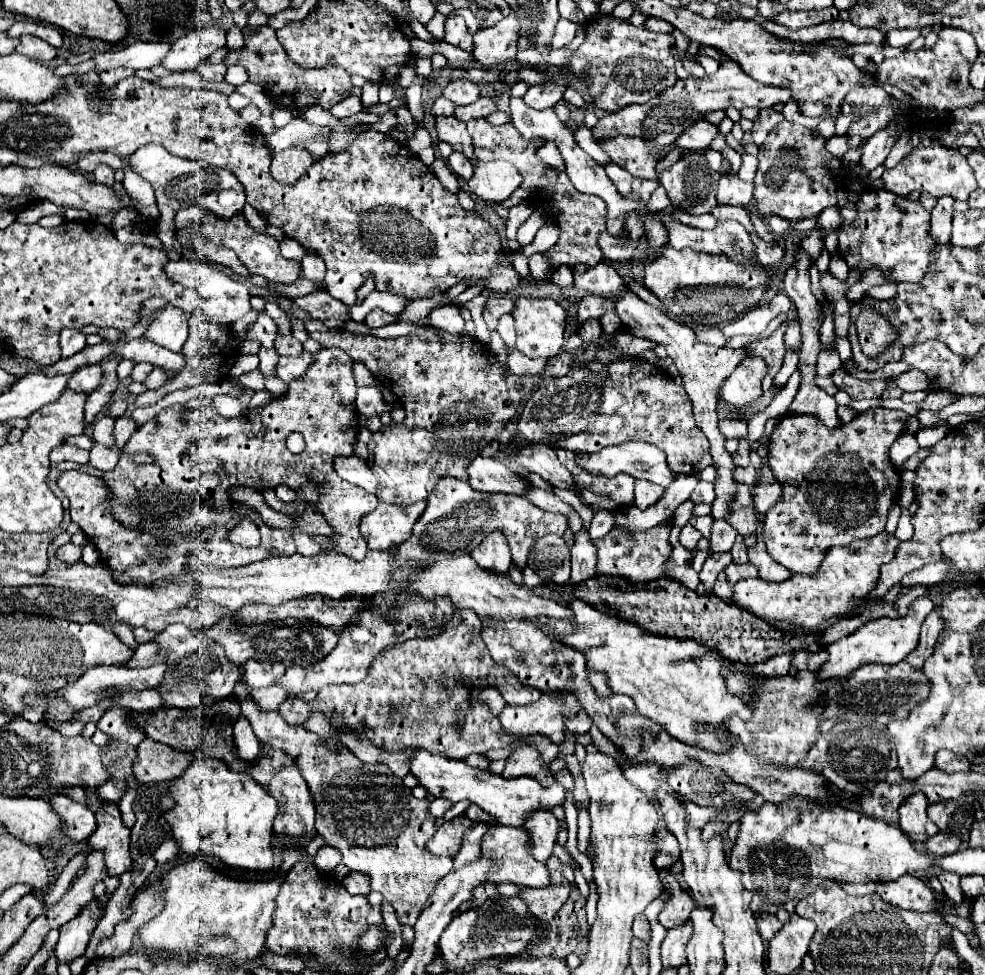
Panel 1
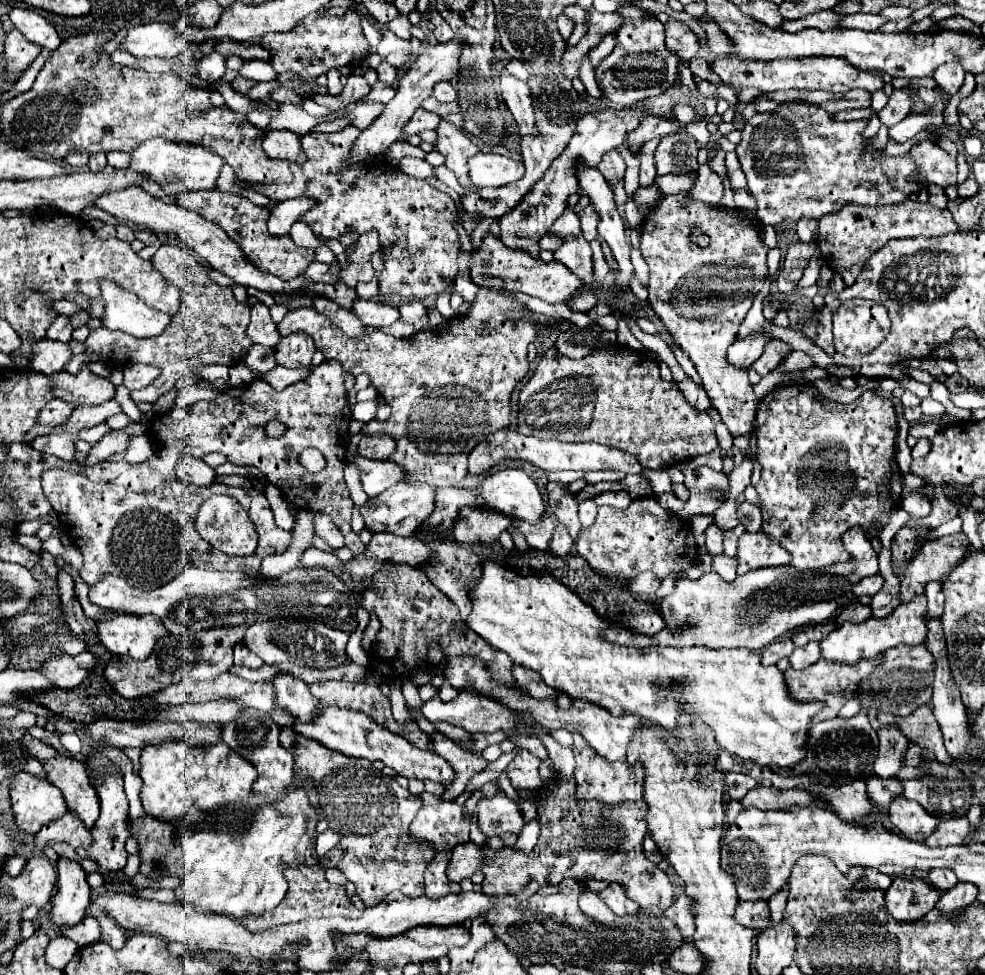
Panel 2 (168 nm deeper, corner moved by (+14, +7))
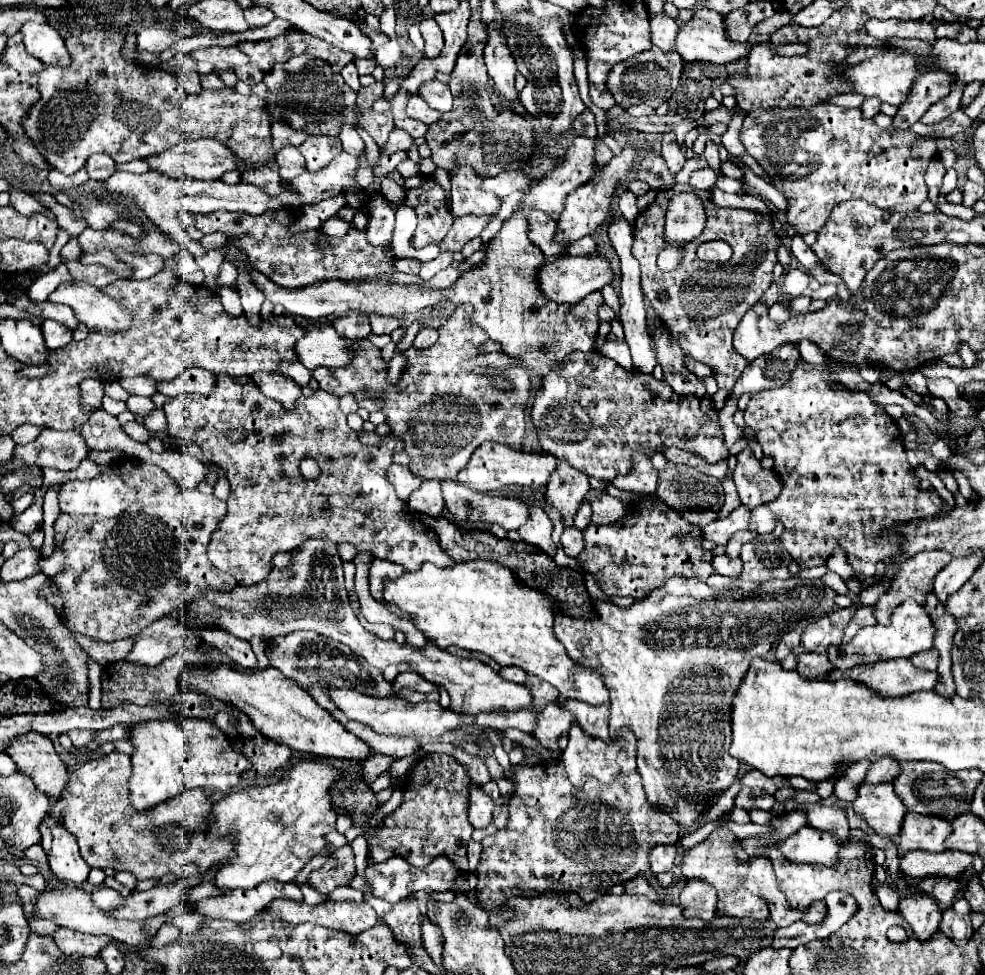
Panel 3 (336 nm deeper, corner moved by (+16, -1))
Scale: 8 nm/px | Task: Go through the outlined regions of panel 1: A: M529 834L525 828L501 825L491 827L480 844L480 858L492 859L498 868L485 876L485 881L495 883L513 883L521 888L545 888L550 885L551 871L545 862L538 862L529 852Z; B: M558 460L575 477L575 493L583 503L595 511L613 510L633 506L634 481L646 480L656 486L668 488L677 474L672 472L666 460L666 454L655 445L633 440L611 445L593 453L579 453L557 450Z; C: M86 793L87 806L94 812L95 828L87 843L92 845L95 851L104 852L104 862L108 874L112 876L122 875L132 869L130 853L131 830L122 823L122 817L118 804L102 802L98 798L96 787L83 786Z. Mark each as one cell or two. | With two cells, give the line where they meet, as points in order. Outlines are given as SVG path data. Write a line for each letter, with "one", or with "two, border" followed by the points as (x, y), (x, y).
A: one
B: two, border (579, 453), (573, 460), (592, 475), (610, 477), (624, 473), (634, 480)
C: one

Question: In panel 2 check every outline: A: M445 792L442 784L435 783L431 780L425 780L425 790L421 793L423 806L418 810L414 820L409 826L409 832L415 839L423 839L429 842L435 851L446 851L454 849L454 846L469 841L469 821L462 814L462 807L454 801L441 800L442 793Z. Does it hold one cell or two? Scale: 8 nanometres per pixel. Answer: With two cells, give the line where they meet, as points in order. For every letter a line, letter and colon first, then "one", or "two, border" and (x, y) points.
A: one

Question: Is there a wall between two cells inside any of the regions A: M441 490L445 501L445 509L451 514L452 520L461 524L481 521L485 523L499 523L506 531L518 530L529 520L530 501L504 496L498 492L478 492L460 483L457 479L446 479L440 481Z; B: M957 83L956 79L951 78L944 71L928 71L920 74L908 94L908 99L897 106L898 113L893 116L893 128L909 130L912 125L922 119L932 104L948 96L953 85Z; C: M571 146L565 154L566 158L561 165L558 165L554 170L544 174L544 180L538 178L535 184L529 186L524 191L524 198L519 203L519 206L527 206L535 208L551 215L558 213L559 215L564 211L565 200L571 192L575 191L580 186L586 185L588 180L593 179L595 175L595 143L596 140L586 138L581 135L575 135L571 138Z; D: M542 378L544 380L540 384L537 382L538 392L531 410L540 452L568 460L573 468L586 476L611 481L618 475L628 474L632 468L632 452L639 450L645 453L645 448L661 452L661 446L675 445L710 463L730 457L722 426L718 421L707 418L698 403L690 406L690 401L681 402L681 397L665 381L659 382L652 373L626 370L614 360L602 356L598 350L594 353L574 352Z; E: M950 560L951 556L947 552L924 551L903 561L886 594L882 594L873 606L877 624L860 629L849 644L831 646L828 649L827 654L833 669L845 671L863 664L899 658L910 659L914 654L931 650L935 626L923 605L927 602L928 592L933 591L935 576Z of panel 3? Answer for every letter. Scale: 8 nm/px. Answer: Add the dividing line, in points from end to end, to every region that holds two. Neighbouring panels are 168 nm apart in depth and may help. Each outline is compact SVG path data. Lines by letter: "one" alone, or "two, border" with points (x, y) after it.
A: one
B: one
C: one
D: one
E: two, border (922, 605), (913, 598), (907, 598), (894, 609), (886, 624), (877, 624)

